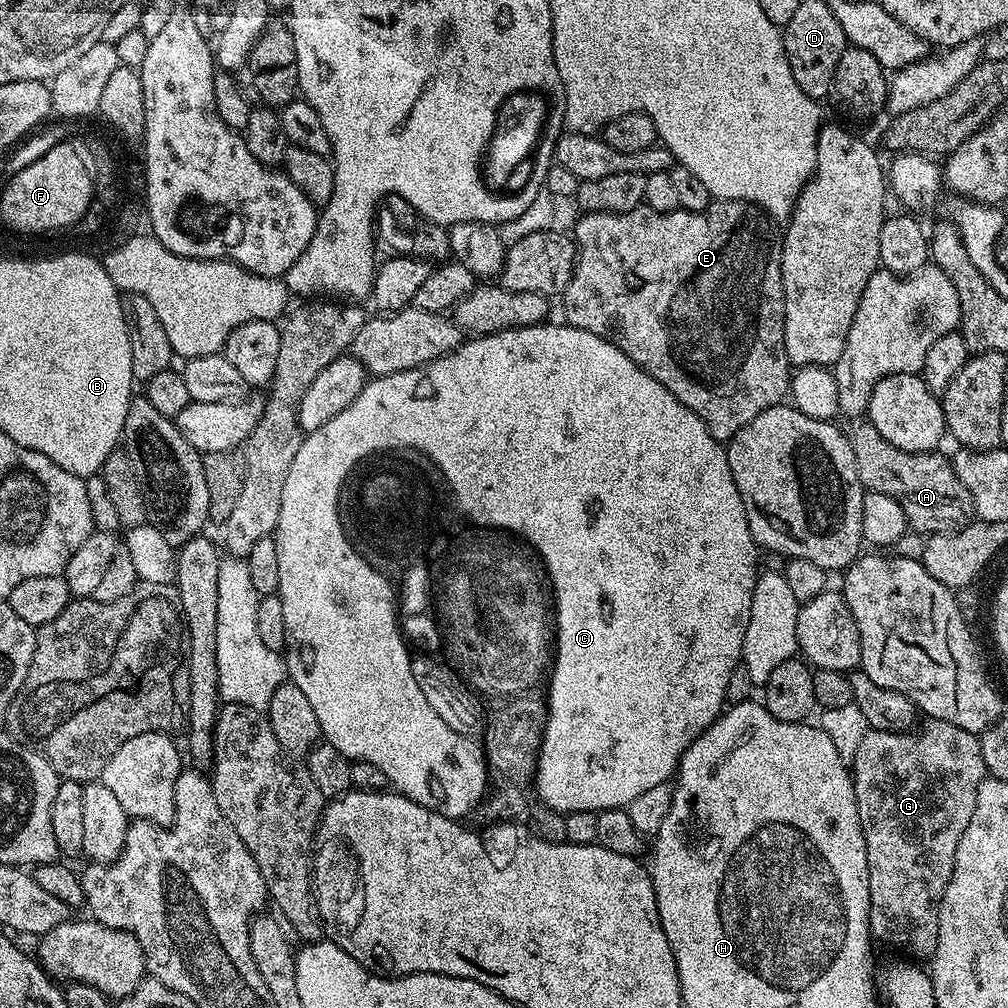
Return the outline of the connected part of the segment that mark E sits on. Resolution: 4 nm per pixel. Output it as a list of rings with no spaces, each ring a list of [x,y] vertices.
[[[713,199],[708,207],[700,212],[659,212],[647,206],[641,206],[629,212],[584,212],[576,224],[574,243],[576,245],[576,265],[572,277],[562,293],[564,300],[563,319],[578,330],[598,334],[615,348],[620,348],[646,374],[653,376],[682,406],[689,408],[710,430],[715,440],[731,440],[746,422],[754,422],[762,410],[770,410],[776,404],[785,403],[790,392],[793,373],[790,371],[786,342],[784,341],[784,287],[782,286],[782,262],[780,250],[782,236],[777,225],[767,212],[756,204],[747,204],[744,200]]]

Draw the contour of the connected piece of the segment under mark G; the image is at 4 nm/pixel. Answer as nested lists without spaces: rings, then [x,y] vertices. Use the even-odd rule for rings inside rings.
[[[931,718],[923,721],[925,724],[919,725],[920,732],[917,730],[909,730],[907,732],[887,732],[886,730],[869,730],[862,738],[862,743],[858,746],[858,754],[854,754],[854,758],[850,762],[850,771],[852,774],[852,785],[854,786],[854,798],[858,806],[858,822],[862,826],[862,834],[866,842],[866,862],[868,863],[868,889],[870,890],[870,910],[868,911],[868,929],[872,932],[873,941],[889,944],[892,948],[897,948],[900,952],[905,952],[905,957],[911,958],[916,962],[931,961],[934,950],[938,946],[938,910],[942,902],[942,894],[946,890],[946,886],[950,882],[950,878],[954,874],[954,856],[958,854],[958,842],[962,842],[962,834],[966,834],[966,826],[970,826],[970,814],[974,814],[974,802],[978,798],[978,786],[986,779],[984,771],[984,763],[982,762],[982,746],[980,745],[979,735],[975,732],[967,732],[962,730],[962,726],[954,726],[950,722],[942,722],[941,720],[933,720]]]

